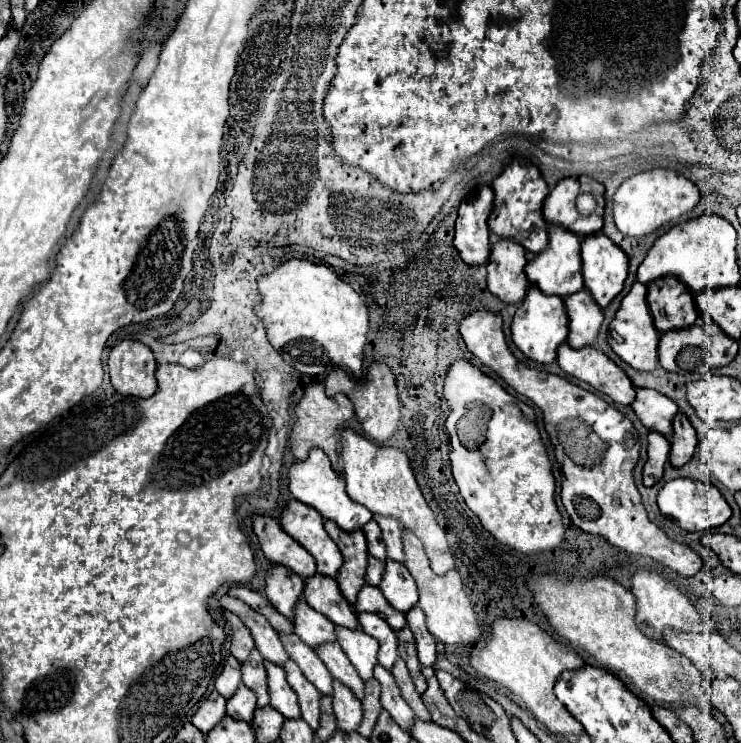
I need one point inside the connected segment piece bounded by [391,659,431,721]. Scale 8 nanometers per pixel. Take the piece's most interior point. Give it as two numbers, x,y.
400,672

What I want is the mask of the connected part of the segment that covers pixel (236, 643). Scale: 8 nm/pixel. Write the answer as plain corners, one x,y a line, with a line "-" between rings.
227,613
227,615
225,615
225,621
227,621
229,627
231,627
231,643
233,643
233,645
231,645
231,653
233,653
233,657
235,657
237,661
245,663
245,661
249,659
251,649
255,647
255,641
253,641
249,629
245,627
245,623
243,623
237,615

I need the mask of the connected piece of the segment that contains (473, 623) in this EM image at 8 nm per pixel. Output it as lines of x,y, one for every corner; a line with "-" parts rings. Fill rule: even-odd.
407,529
403,531
403,545
405,545
405,567
417,581
417,587
419,587
419,603
417,605
425,611
429,631
441,643
447,643
447,645
477,643
483,637
483,631
481,631
477,615
471,607
471,601
463,591
463,581
461,581
459,573
453,569
445,577
435,575
429,567
429,559
425,557
425,549
423,549
421,541

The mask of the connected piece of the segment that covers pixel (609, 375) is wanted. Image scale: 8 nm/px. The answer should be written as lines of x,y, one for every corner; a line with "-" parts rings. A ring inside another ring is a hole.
563,343
557,351
557,363
567,375
589,383
597,391
609,395
615,403
631,405
635,399
635,387
629,377
595,347
573,349

